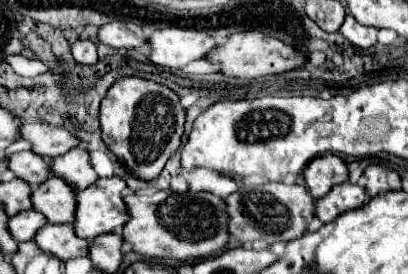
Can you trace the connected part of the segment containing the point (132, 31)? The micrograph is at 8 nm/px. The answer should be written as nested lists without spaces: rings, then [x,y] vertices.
[[[113,21],[99,27],[97,43],[109,45],[113,49],[127,49],[127,47],[143,47],[145,45],[145,33],[139,25],[125,23],[125,21]]]

